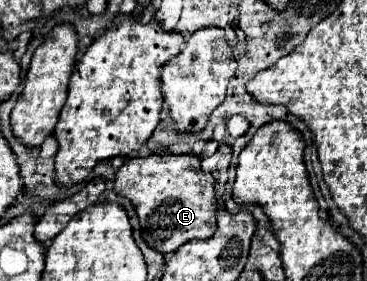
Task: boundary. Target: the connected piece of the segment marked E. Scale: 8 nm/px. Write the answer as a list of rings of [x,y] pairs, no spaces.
[[[171,154],[167,160],[163,156],[149,156],[149,158],[129,158],[117,172],[115,176],[115,192],[129,198],[131,204],[135,206],[135,212],[139,216],[141,230],[145,232],[143,238],[145,242],[167,256],[169,252],[175,252],[179,246],[183,246],[189,240],[205,240],[213,236],[215,230],[215,192],[213,192],[215,180],[211,174],[199,170],[199,156],[185,154],[185,156],[175,156]]]

